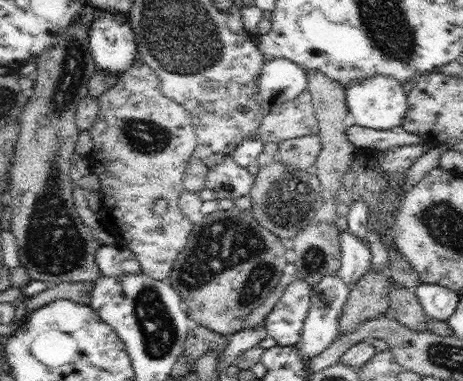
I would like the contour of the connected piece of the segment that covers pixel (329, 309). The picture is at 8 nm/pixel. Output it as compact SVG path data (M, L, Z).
M328 274L318 282L311 286L311 305L309 313L305 317L300 341L296 343L302 356L304 363L308 364L314 356L324 352L324 348L332 344L332 340L336 338L338 325L340 325L340 315L343 314L345 306L350 294L350 288L347 286L337 274Z

